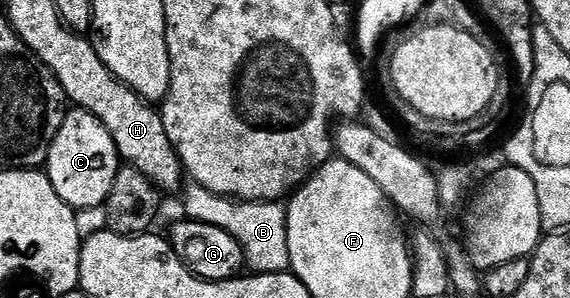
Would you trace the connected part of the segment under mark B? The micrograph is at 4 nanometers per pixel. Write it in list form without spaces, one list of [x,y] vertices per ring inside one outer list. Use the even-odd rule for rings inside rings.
[[[188,181],[183,188],[184,215],[199,223],[211,224],[235,238],[245,252],[245,263],[254,273],[288,272],[286,209],[277,202],[238,200],[219,196],[197,181]],[[281,207],[281,208],[280,208]],[[253,267],[253,268],[251,268]]]

